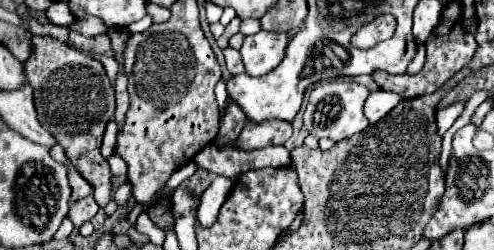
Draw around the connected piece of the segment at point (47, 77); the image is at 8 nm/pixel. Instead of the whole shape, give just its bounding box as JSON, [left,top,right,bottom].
[24,36,116,206]

